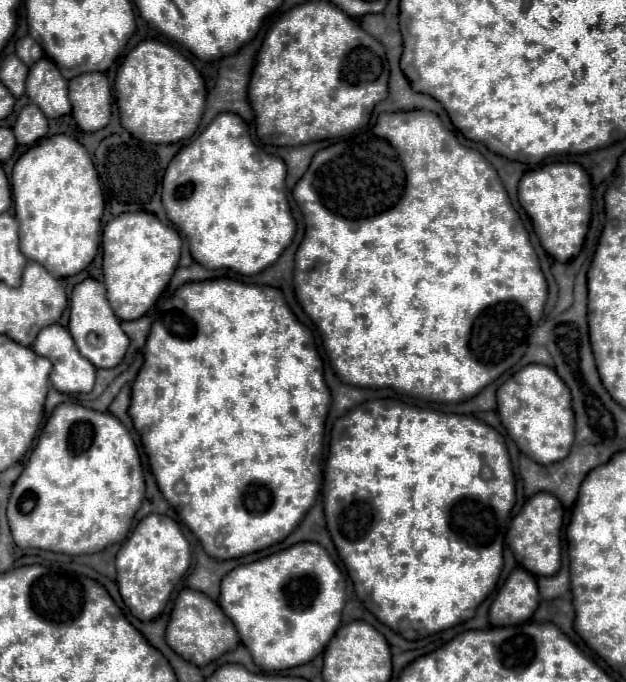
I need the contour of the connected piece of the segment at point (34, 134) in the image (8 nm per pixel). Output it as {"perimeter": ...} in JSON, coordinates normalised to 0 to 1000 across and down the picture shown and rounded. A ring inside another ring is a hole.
{"perimeter":[[[45,152],[29,167],[19,191],[22,191],[22,199],[26,199],[29,211],[51,214],[64,202],[73,199],[73,194],[77,194],[77,176],[64,164],[64,158],[58,158],[58,152]]]}

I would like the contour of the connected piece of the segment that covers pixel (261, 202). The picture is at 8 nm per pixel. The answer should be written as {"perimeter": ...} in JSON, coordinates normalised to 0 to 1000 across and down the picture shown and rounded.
{"perimeter":[[[358,164],[272,235],[259,270],[259,302],[268,323],[300,349],[304,372],[316,387],[412,402],[444,381],[473,340],[454,261],[454,238],[415,223],[387,173]]]}

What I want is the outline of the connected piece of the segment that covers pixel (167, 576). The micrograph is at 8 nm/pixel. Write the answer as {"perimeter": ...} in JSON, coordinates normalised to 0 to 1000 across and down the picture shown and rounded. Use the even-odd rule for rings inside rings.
{"perimeter":[[[236,754],[185,812],[185,856],[198,886],[220,909],[246,909],[262,894],[281,853],[302,833],[304,804],[284,765],[259,754]]]}

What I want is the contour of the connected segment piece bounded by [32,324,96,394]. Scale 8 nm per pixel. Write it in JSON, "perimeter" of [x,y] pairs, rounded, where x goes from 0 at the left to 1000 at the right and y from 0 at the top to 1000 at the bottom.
{"perimeter":[[[83,475],[67,481],[51,504],[51,513],[86,534],[80,560],[93,575],[125,578],[150,569],[153,540],[134,522],[128,522],[112,487],[102,478]]]}

